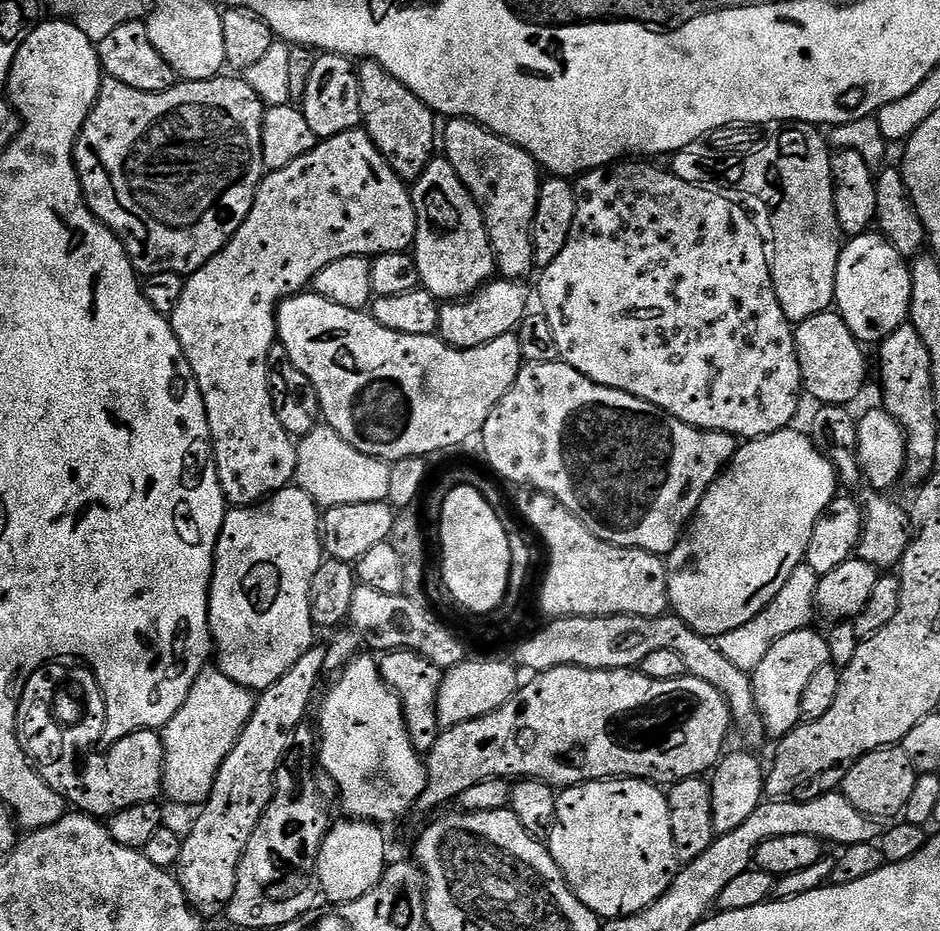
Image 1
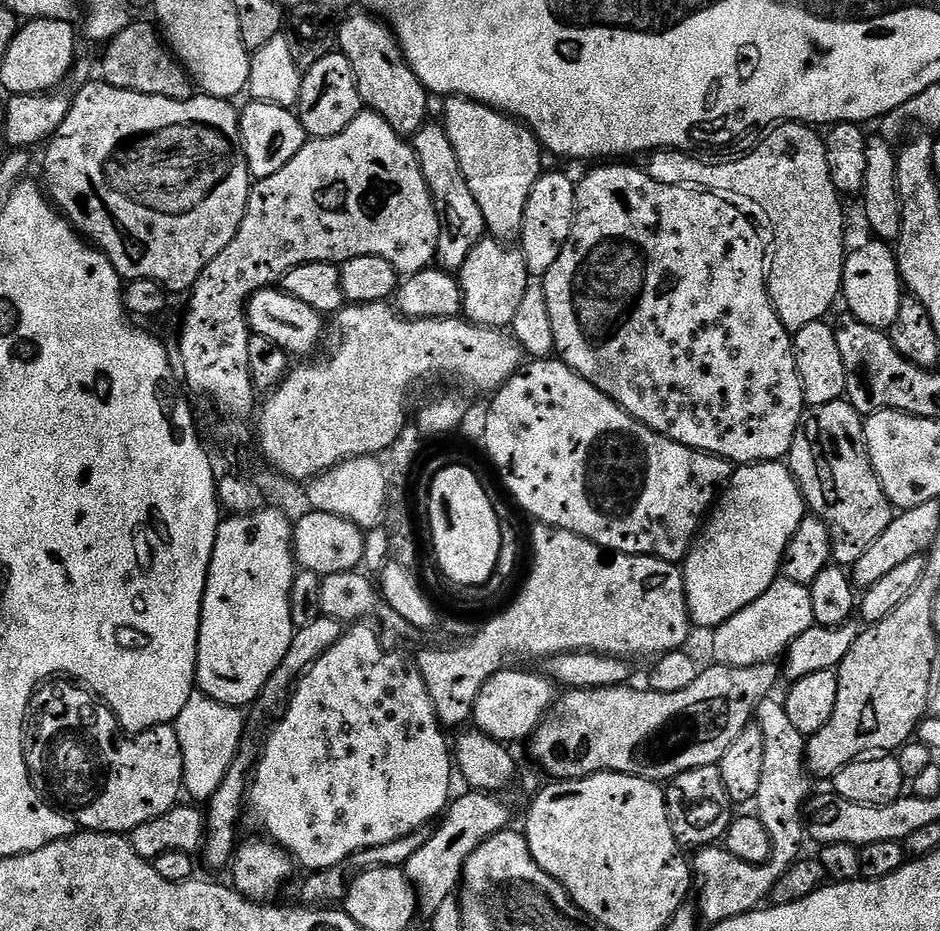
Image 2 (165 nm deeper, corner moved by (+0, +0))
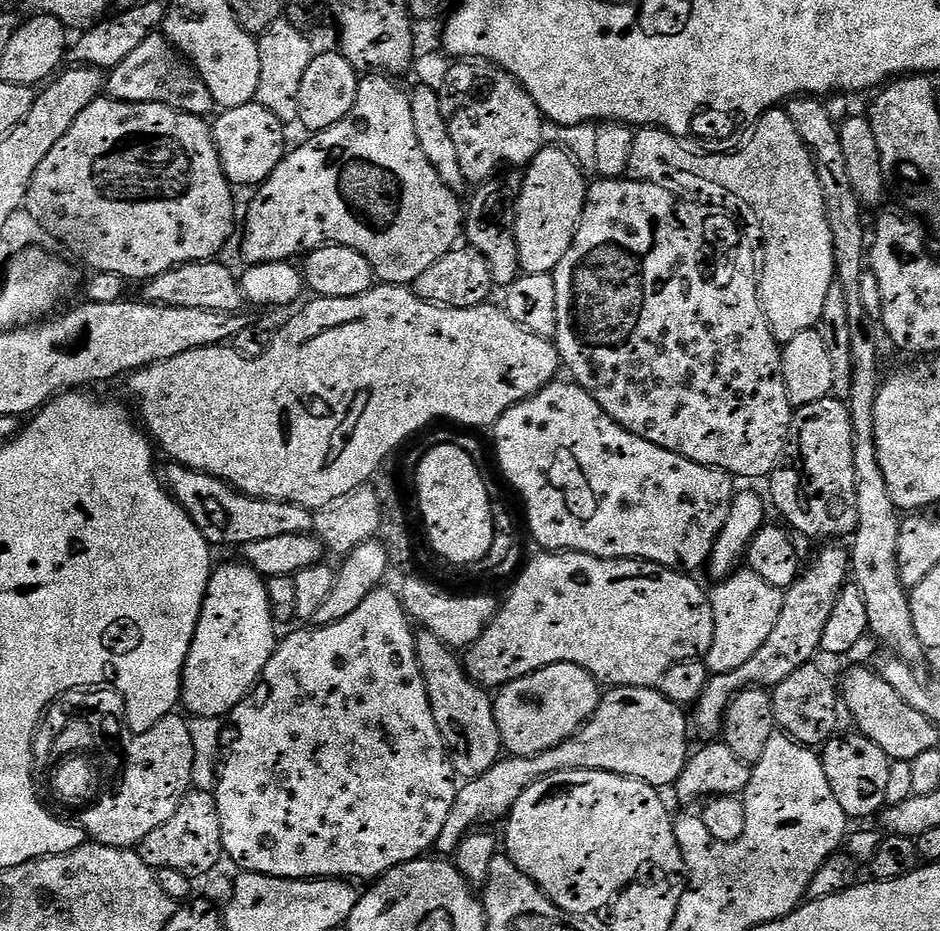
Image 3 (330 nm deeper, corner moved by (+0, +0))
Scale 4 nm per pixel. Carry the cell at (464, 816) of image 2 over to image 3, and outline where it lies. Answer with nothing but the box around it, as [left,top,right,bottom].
[435,687,690,853]

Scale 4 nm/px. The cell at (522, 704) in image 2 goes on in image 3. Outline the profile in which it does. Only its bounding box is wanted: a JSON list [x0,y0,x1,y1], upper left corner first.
[494,664,602,756]

